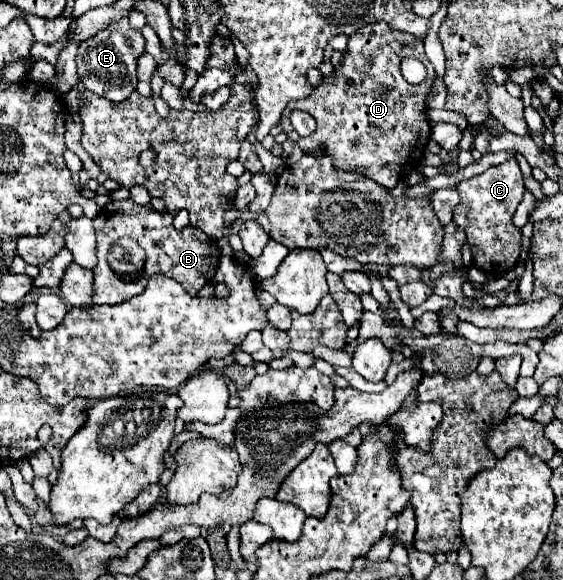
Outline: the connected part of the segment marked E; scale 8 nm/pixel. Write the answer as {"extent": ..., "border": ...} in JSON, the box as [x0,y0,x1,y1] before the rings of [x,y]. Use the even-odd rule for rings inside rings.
{"extent":[78,17,144,101],"border":[[[128,17],[110,23],[92,39],[80,43],[78,49],[78,75],[84,87],[108,101],[124,101],[136,89],[136,59],[144,53],[144,37],[140,29],[132,29]]]}

